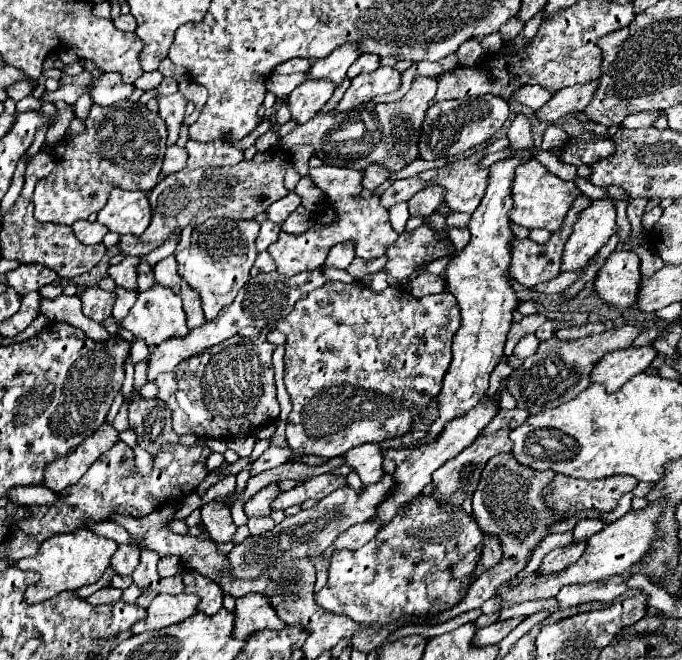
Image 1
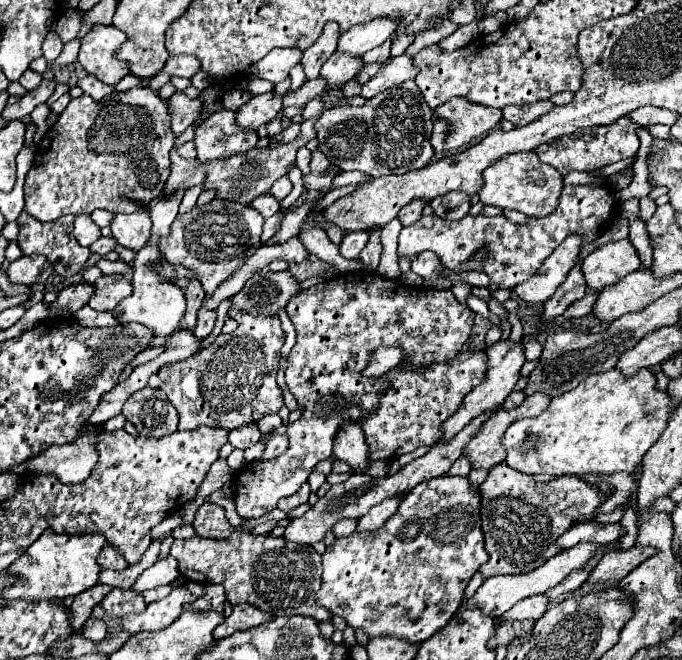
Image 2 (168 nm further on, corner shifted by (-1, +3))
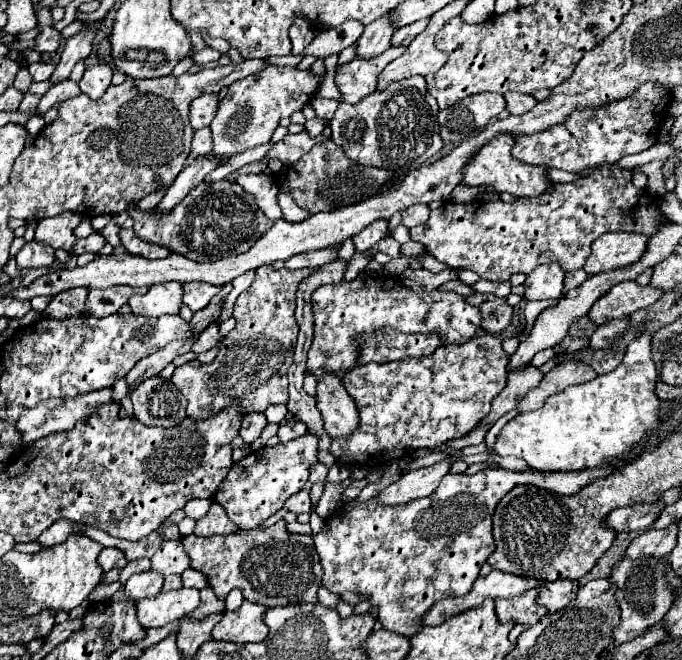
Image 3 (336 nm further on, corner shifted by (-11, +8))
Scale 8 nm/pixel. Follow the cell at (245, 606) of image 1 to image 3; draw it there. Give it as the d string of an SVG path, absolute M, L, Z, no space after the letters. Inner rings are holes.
M248 600L234 612L226 612L224 618L214 626L214 640L230 640L230 642L262 642L268 636L268 626L262 622L266 608L260 604L252 604Z

